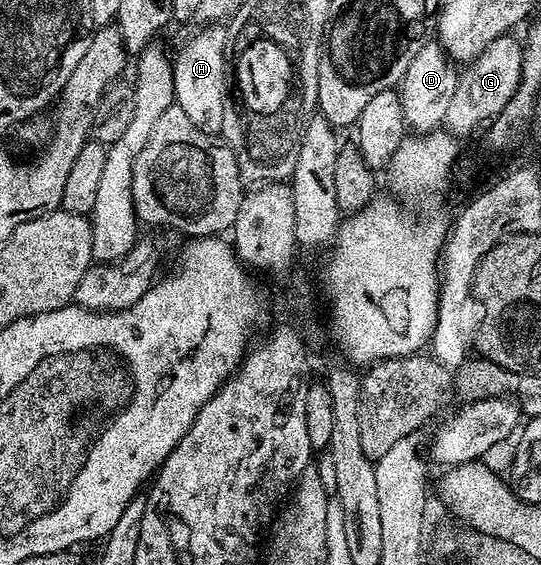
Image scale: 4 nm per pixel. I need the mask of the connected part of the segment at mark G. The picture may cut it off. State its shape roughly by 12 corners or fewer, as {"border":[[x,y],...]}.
{"border":[[490,41],[459,72],[443,126],[472,131],[510,101],[523,42]]}

